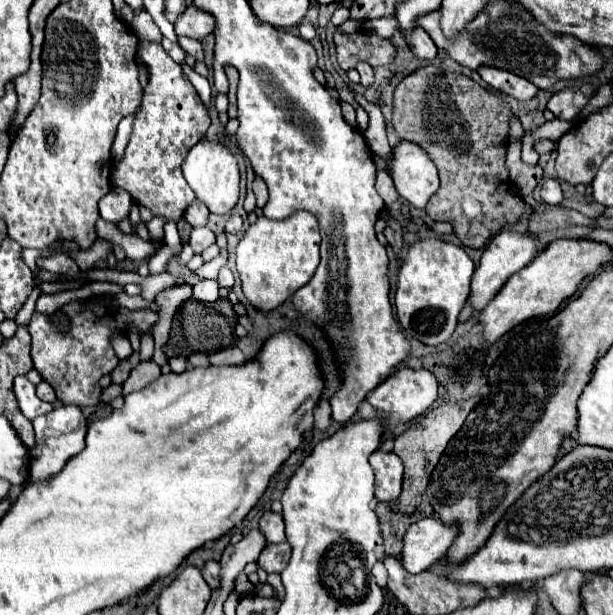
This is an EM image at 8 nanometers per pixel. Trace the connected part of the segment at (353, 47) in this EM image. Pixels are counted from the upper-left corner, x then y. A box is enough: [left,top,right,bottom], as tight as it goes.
[335,32,395,70]

